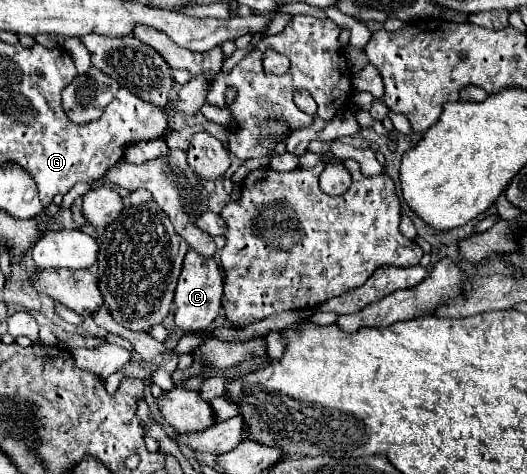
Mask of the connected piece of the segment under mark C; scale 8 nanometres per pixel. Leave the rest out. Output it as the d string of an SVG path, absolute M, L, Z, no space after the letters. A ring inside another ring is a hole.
M189 250L183 260L183 270L179 276L179 284L175 290L175 322L179 328L187 332L203 332L215 320L221 310L221 296L223 296L223 276L215 262L215 258L203 258Z

